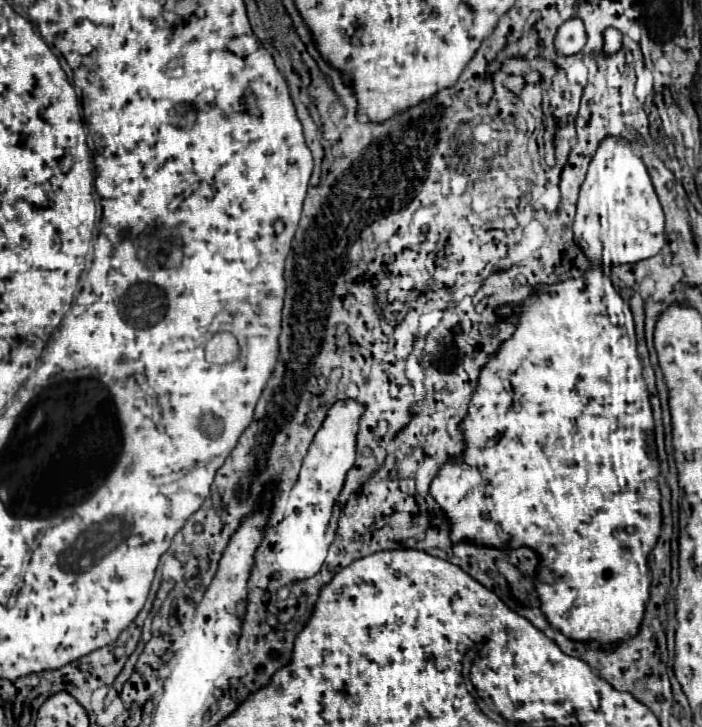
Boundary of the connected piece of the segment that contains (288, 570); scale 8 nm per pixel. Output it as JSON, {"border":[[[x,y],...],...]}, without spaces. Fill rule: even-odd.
{"border":[[[355,400],[337,402],[329,410],[323,426],[319,428],[313,444],[309,446],[297,484],[289,494],[285,518],[277,526],[279,546],[275,546],[275,554],[277,554],[279,572],[283,572],[283,576],[295,574],[293,576],[295,580],[305,580],[315,576],[325,562],[329,548],[325,540],[325,530],[333,514],[333,504],[343,488],[345,474],[355,464],[355,436],[357,436],[357,422],[361,414],[363,414],[363,406],[359,402]]]}

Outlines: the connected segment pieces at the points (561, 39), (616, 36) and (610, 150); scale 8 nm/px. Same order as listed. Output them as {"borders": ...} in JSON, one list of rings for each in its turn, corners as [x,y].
{"borders":[[[[571,18],[563,22],[555,34],[555,50],[559,56],[573,56],[581,52],[585,42],[587,42],[587,34],[579,18]]],[[[607,28],[603,34],[603,54],[611,56],[621,48],[621,34],[615,28]]],[[[617,136],[603,138],[589,164],[587,178],[581,184],[573,222],[575,242],[591,260],[595,260],[595,250],[599,250],[603,266],[639,262],[659,254],[663,248],[663,224],[663,210],[643,160],[631,150],[627,140]]]]}

